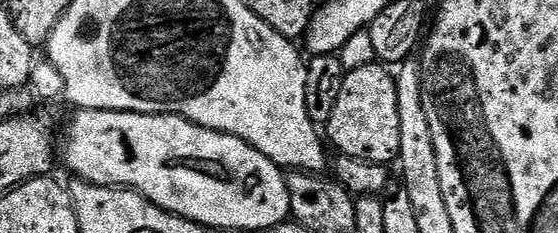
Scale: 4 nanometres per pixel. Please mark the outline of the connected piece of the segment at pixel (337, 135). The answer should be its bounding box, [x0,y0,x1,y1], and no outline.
[325,61,401,165]

